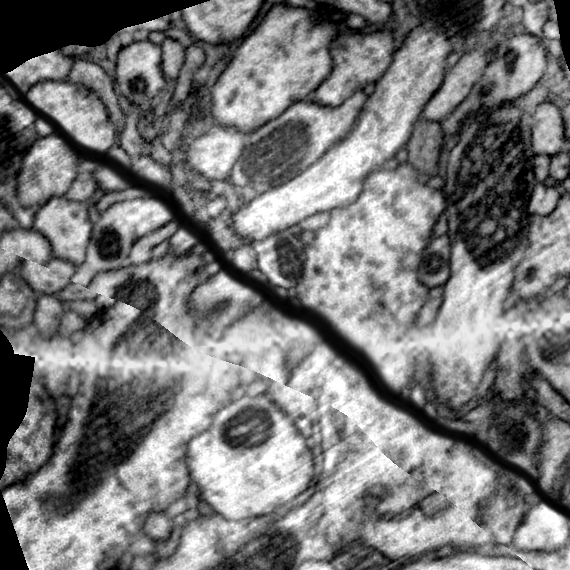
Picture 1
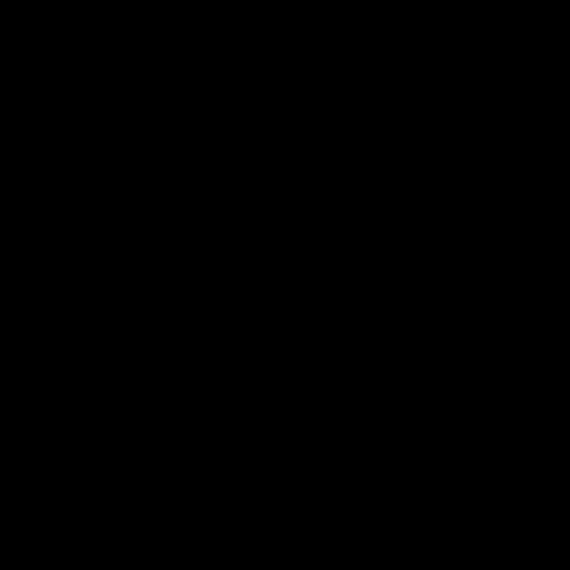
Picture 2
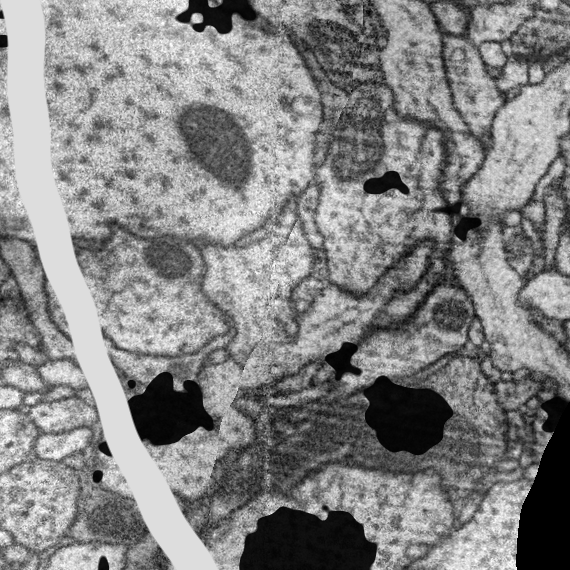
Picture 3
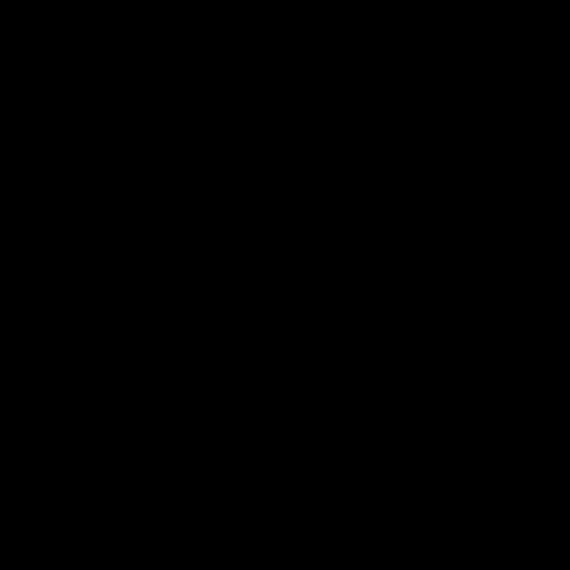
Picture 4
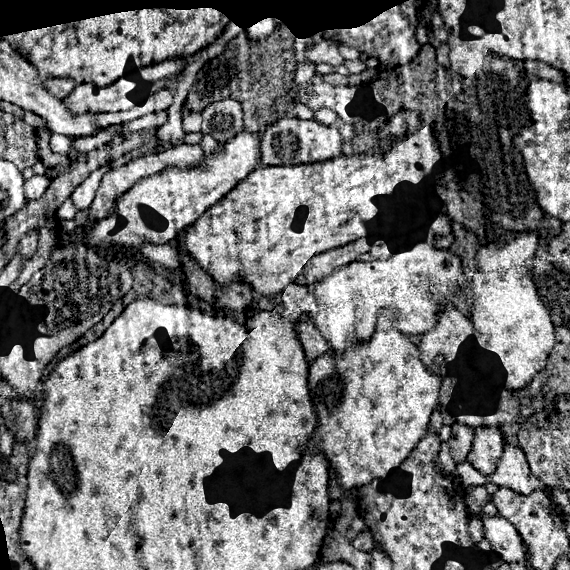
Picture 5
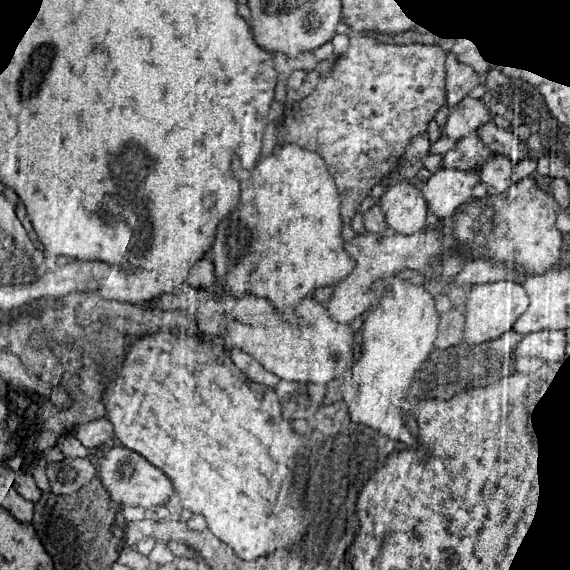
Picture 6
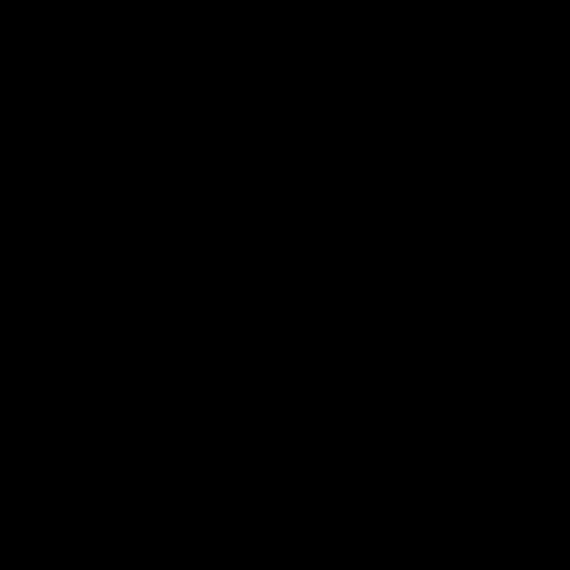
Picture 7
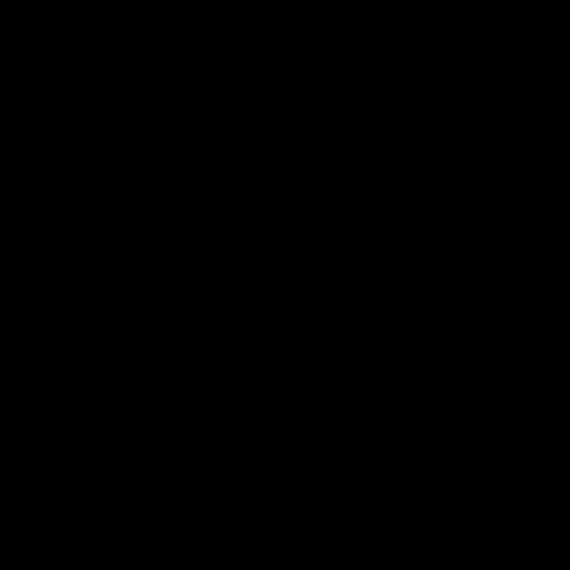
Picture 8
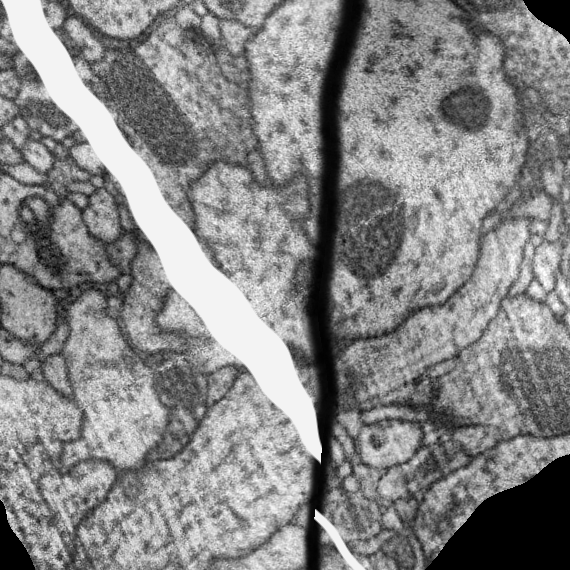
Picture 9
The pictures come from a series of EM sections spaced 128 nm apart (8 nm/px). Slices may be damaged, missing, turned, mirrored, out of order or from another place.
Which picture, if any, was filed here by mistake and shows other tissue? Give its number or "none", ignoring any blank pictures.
1

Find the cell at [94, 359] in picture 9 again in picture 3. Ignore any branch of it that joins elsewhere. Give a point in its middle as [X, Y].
[170, 453]

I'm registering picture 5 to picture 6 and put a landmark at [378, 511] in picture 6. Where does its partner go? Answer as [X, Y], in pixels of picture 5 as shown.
[551, 150]

